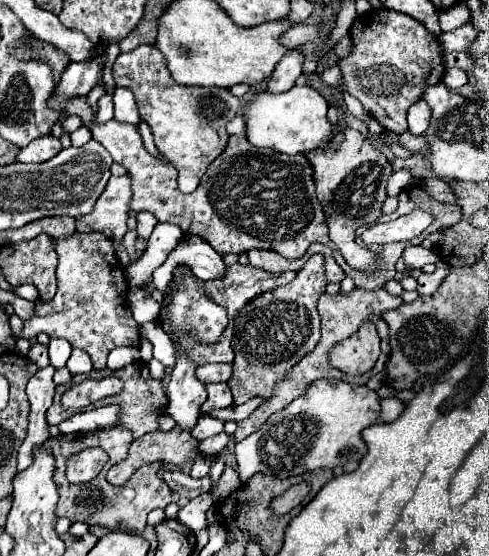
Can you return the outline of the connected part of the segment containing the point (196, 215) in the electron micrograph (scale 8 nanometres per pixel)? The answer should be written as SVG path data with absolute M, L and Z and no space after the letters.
M80 96L80 100L68 100L68 116L78 116L92 132L92 138L110 152L112 160L126 168L132 178L132 210L148 210L156 214L160 222L172 222L180 226L184 234L194 234L202 240L208 240L208 244L212 244L212 248L220 254L240 254L252 248L268 248L282 254L284 258L298 260L312 242L320 242L332 248L336 262L348 276L354 278L358 288L380 288L380 276L394 278L396 274L394 264L408 244L372 248L380 258L380 270L376 276L368 276L346 264L340 250L328 238L326 218L314 192L312 168L302 154L288 156L274 150L262 152L260 148L254 148L244 136L230 136L228 148L208 166L200 186L192 194L182 194L176 186L176 168L168 166L160 158L150 156L132 124L118 120L98 124L96 112L88 108L86 96Z

